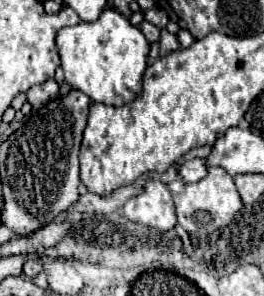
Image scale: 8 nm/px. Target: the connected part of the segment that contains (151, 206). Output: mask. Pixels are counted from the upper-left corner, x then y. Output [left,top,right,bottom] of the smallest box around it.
[123,181,177,231]

